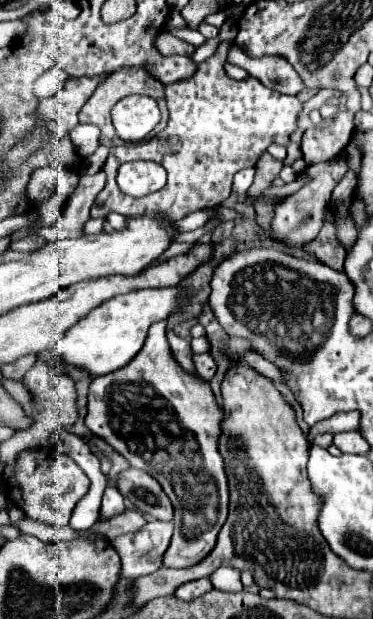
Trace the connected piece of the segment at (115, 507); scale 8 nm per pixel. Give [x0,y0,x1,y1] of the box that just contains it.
[100,484,126,520]

